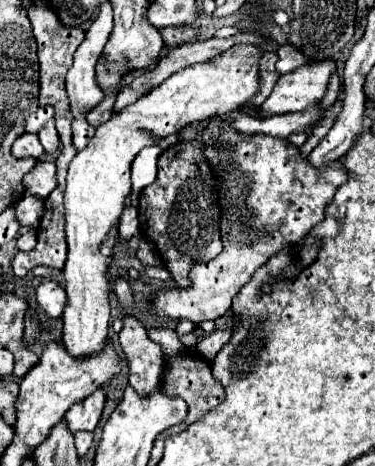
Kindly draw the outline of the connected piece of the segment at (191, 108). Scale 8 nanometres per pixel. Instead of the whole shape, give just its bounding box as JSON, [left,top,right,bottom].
[63,43,269,357]

